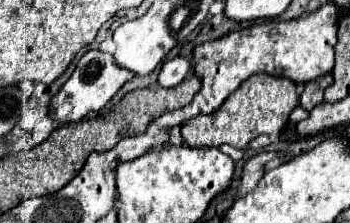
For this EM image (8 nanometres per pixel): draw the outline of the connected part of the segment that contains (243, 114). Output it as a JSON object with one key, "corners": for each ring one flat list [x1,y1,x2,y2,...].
{"corners":[[266,73,254,75,242,83,218,111,210,115,198,115,182,125,182,137,190,147,220,147,228,143,238,149,246,149,246,145,258,135,278,135,282,127,288,123,288,115,298,107,296,83,286,77,272,77]]}

